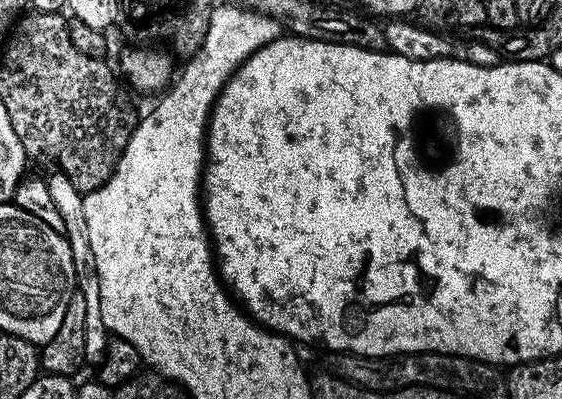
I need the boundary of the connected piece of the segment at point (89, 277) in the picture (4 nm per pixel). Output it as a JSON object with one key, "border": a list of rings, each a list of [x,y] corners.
{"border":[[[60,173],[48,176],[51,201],[55,201],[55,209],[59,209],[59,217],[63,217],[63,232],[65,240],[69,242],[71,257],[77,274],[77,291],[83,297],[83,305],[87,309],[83,332],[83,349],[86,360],[93,365],[100,364],[105,357],[105,349],[111,338],[103,325],[103,317],[99,313],[99,273],[95,269],[95,253],[91,253],[91,241],[87,237],[87,221],[83,221],[83,201],[85,195],[77,191],[71,181]]]}

